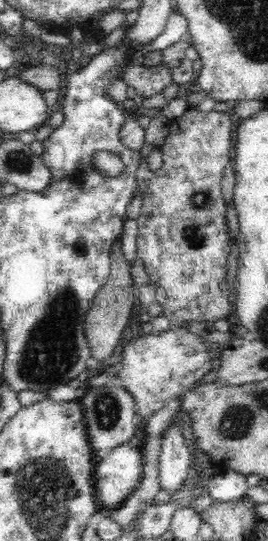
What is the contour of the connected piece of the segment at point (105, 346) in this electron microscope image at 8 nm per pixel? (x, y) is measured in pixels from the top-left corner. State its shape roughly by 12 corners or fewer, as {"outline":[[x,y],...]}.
{"outline":[[120,237],[106,283],[84,321],[96,359],[108,359],[134,307]]}

